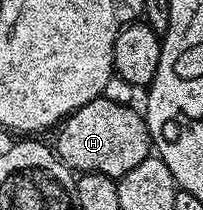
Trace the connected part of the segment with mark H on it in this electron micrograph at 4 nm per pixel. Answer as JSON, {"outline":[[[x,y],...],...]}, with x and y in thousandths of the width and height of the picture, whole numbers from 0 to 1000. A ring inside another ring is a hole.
{"outline":[[[527,462],[463,467],[335,552],[286,605],[291,643],[261,671],[261,710],[291,767],[360,819],[478,819],[581,857],[655,819],[695,762],[729,752],[754,700],[719,557],[690,529],[680,543],[655,510]]]}

